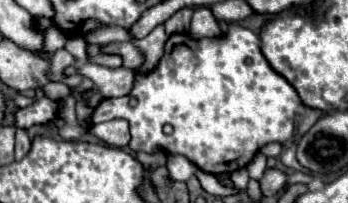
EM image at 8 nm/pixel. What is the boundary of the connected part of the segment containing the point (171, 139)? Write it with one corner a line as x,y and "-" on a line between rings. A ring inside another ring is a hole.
231,24
227,36
223,34
217,38
193,40
189,34
173,34
167,40
165,54
159,58
157,66
149,72
135,72
131,96
137,98
137,106
129,106
129,96
103,98
93,108
89,120
91,124
97,124
113,118
125,118
129,122
129,148
133,152
153,152
159,146
169,154
187,156
203,172
211,174
231,174
239,168
245,168
265,144
285,144
293,138
295,110
301,104
295,88
269,66
259,44
259,36
239,24
-
163,124
171,124
173,132
165,134

